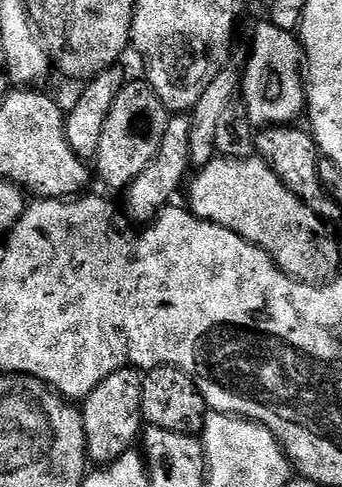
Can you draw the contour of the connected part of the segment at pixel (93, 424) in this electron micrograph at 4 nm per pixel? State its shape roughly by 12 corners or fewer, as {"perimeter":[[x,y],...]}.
{"perimeter":[[137,368],[81,401],[86,454],[110,464],[144,428]]}

